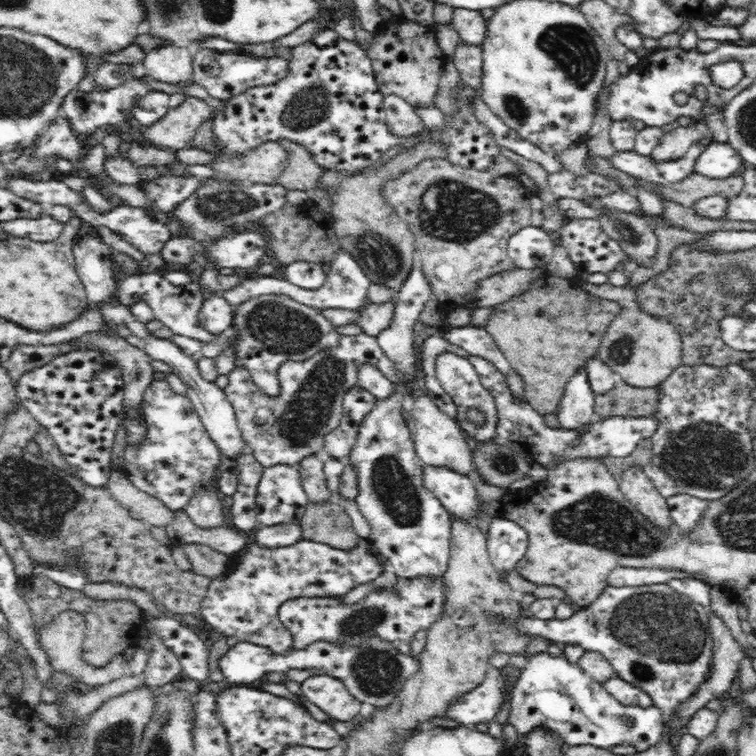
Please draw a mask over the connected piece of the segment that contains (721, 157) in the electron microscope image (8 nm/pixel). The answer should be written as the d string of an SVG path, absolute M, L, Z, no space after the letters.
M714 141L714 144L705 146L705 150L695 161L693 173L704 175L712 181L720 181L732 177L742 162L729 144Z

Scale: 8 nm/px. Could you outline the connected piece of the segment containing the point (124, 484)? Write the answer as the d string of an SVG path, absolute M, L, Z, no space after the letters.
M113 470L106 486L134 518L144 521L148 526L164 526L172 520L173 510L170 510L159 498L136 488L128 475Z

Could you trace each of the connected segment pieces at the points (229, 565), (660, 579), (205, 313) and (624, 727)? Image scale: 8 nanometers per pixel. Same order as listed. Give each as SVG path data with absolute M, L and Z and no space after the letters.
M252 536L238 553L227 558L224 572L211 577L210 586L206 590L201 603L201 612L210 626L223 637L235 636L238 641L266 646L276 654L294 650L294 635L278 622L278 610L284 602L294 598L332 598L342 599L357 586L370 584L388 568L389 564L372 552L372 539L359 537L352 548L342 550L333 545L302 539L290 546L264 546Z
M618 567L607 578L607 584L612 586L650 586L651 584L669 584L669 580L694 578L682 570L664 570L659 568L630 568Z
M212 295L203 302L199 319L201 325L210 332L224 332L230 326L234 326L235 306L222 295Z
M546 651L528 657L522 676L511 695L512 714L507 722L512 723L520 735L526 735L532 726L545 723L546 726L558 732L562 739L566 739L566 743L570 746L592 744L610 751L617 745L628 744L637 749L638 753L652 749L652 746L660 744L667 735L662 723L662 713L654 705L648 708L622 706L612 698L603 684L587 676L579 667L571 664L564 655L552 656Z

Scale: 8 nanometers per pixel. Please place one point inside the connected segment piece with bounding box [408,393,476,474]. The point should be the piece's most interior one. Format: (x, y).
(438, 440)

